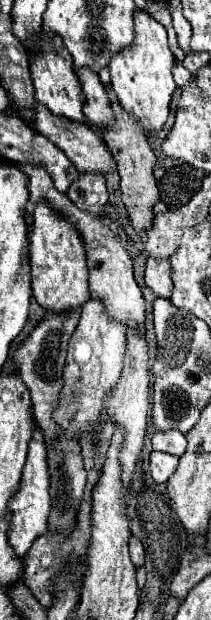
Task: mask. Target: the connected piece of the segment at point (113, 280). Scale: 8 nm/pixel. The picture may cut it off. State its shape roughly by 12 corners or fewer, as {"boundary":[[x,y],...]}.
{"boundary":[[44,168],[30,176],[32,204],[48,200],[84,238],[90,296],[106,314],[146,332],[146,300],[132,260],[100,216],[54,188]]}

